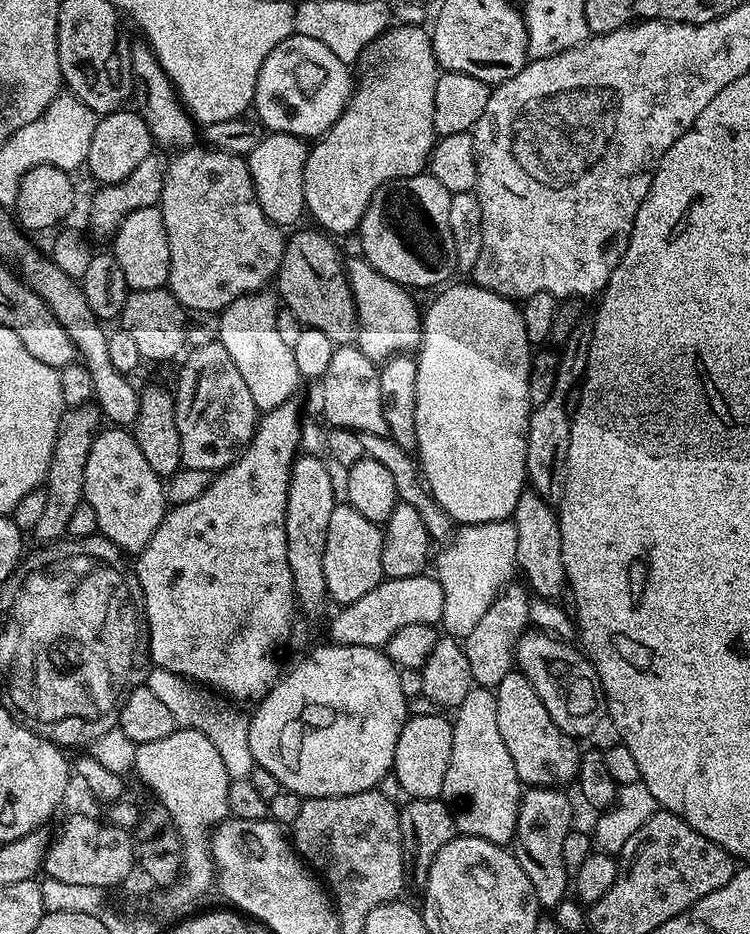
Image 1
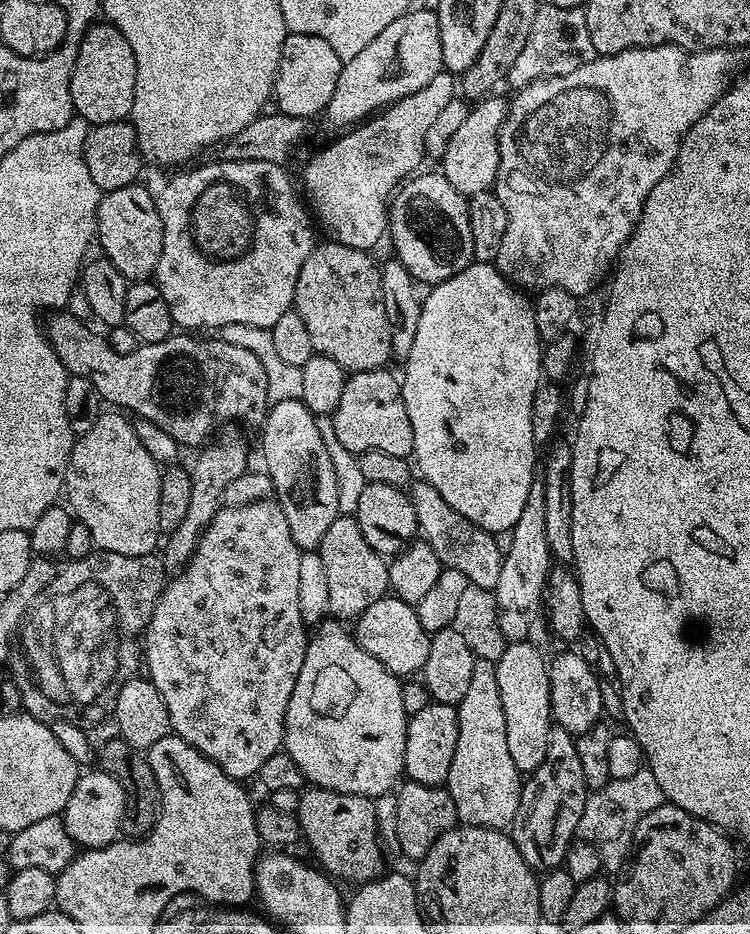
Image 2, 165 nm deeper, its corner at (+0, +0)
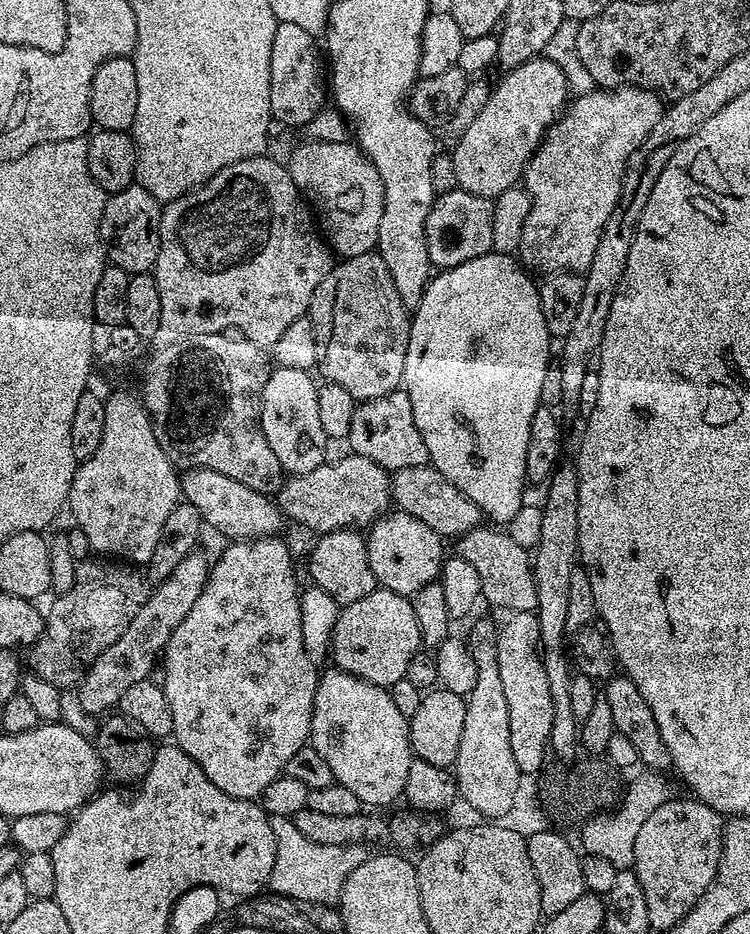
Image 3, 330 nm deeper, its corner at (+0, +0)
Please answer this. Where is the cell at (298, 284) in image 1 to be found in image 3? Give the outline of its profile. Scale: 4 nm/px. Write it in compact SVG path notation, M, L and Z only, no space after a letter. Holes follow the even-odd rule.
M379 251L358 254L333 263L332 269L318 282L314 298L308 307L317 338L317 360L315 371L320 371L321 381L342 386L357 402L382 398L397 391L404 378L404 363L408 349L409 309L405 308L386 262L382 262Z

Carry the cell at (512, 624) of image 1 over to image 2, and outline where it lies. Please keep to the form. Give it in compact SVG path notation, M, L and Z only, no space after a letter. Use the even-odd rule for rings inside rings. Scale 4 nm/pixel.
M533 479L530 494L526 494L526 507L512 527L510 546L503 549L502 574L494 589L496 605L499 608L499 628L505 641L523 640L529 634L536 615L542 612L542 593L548 582L548 570L554 561L550 546L546 546L545 507L542 494L543 479Z

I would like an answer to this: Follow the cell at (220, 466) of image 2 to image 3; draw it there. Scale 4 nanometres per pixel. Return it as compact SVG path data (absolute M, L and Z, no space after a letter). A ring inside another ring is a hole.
M197 550L186 554L186 558L182 558L182 563L174 570L174 574L159 581L149 591L148 600L142 606L142 610L134 614L134 622L126 626L118 642L107 648L84 673L78 691L82 710L88 715L100 718L111 713L119 705L122 694L126 694L126 690L130 690L134 682L147 680L153 675L152 671L155 668L157 671L164 655L164 648L170 642L170 634L174 634L174 630L178 630L178 622L182 622L182 618L190 614L194 602L198 602L198 594L202 594L208 581L210 560L207 560L202 552Z

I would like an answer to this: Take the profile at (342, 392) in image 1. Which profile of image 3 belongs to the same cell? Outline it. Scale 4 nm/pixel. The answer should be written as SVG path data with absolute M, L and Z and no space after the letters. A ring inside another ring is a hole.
M403 390L357 403L354 418L350 418L350 434L346 444L352 447L349 449L355 455L370 458L370 462L382 466L389 473L429 463L426 442L422 442L422 434L414 422L410 398Z

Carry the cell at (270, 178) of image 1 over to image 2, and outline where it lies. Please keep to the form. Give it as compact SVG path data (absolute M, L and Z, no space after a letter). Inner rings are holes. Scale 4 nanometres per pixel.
M413 7L394 20L372 42L354 58L341 63L338 86L334 90L334 98L330 98L326 109L326 117L336 130L346 130L371 117L373 114L385 109L388 105L414 94L414 90L422 90L422 86L428 85L434 79L434 74L445 71L442 62L442 34L438 30L438 18L431 7Z

